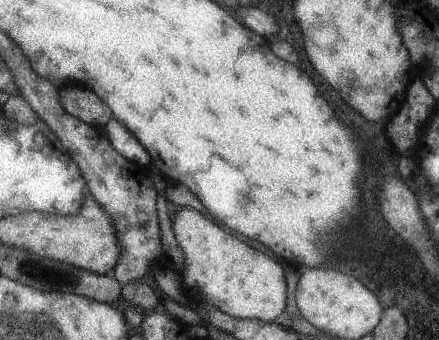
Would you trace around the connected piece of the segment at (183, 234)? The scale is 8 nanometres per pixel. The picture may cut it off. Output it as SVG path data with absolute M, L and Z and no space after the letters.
M189 206L177 209L172 230L183 259L181 271L176 277L179 289L185 296L196 302L201 301L207 307L218 307L223 313L236 318L255 318L264 322L271 322L286 309L285 275L281 263L273 259L273 255L249 247Z

